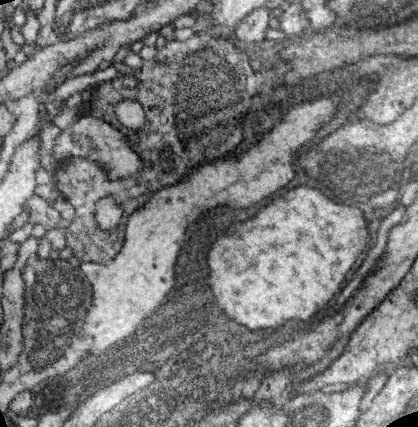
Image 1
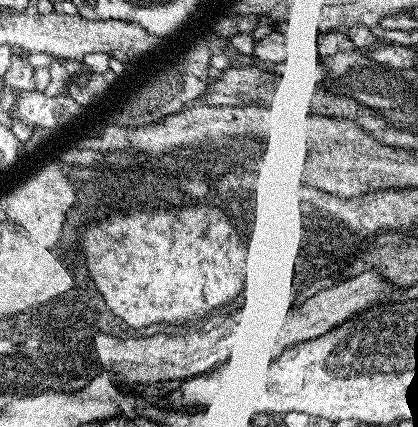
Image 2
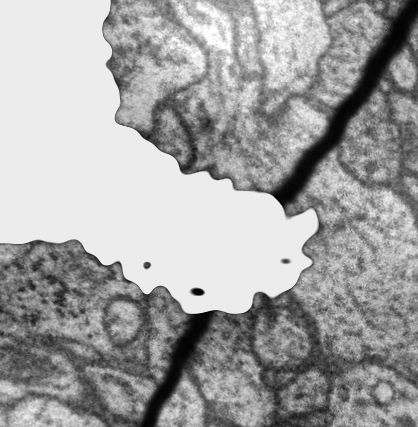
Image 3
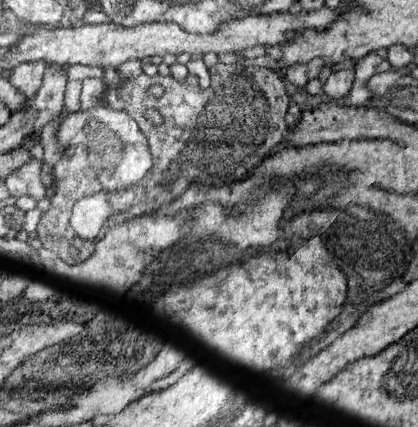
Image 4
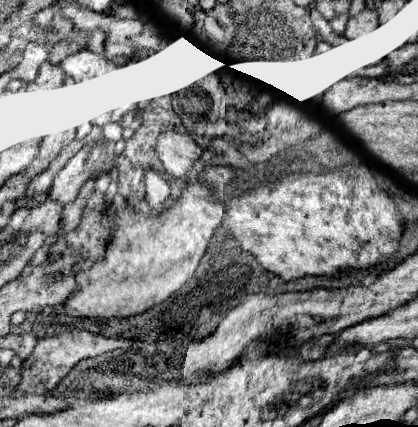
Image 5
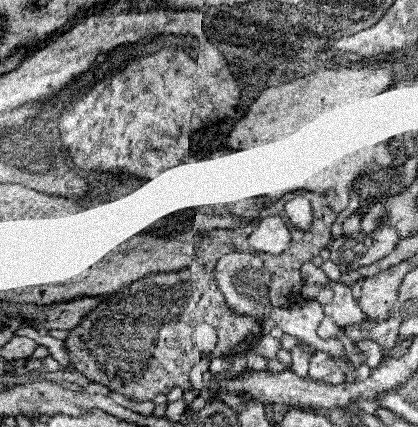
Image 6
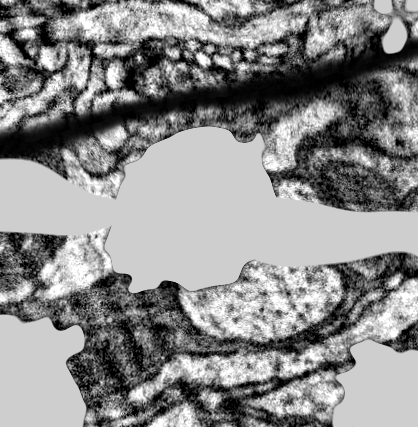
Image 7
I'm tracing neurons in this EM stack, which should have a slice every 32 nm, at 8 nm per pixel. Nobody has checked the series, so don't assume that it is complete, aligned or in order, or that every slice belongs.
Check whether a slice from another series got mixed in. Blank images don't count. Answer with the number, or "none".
3

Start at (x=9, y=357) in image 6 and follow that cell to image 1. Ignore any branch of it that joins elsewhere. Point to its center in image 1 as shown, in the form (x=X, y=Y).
(x=294, y=21)

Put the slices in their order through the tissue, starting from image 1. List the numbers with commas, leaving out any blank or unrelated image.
1, 7, 4, 2, 5, 6

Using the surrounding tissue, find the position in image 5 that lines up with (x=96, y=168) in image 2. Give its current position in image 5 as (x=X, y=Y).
(x=261, y=153)

